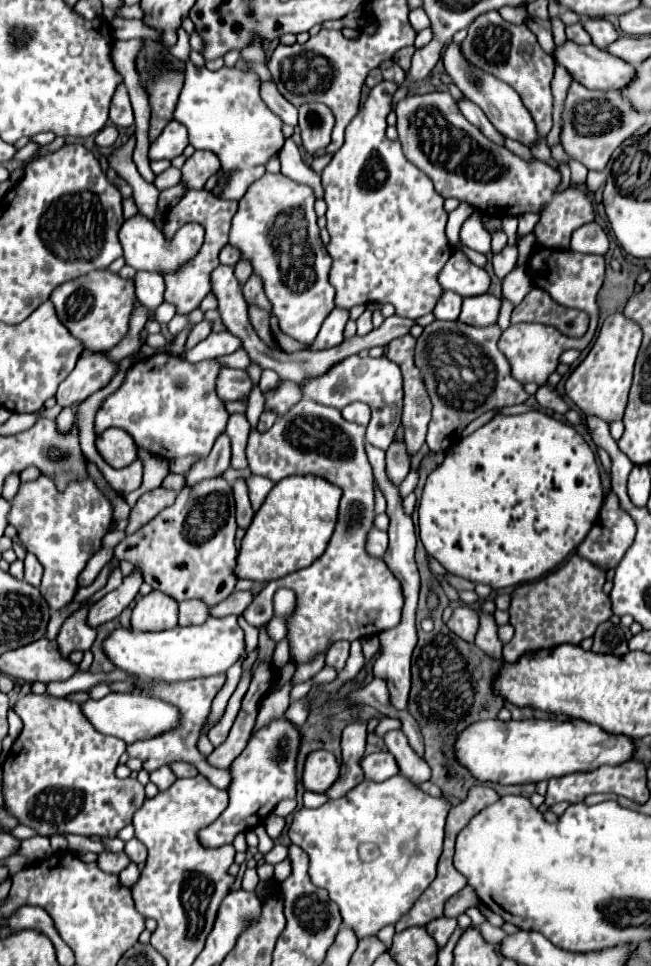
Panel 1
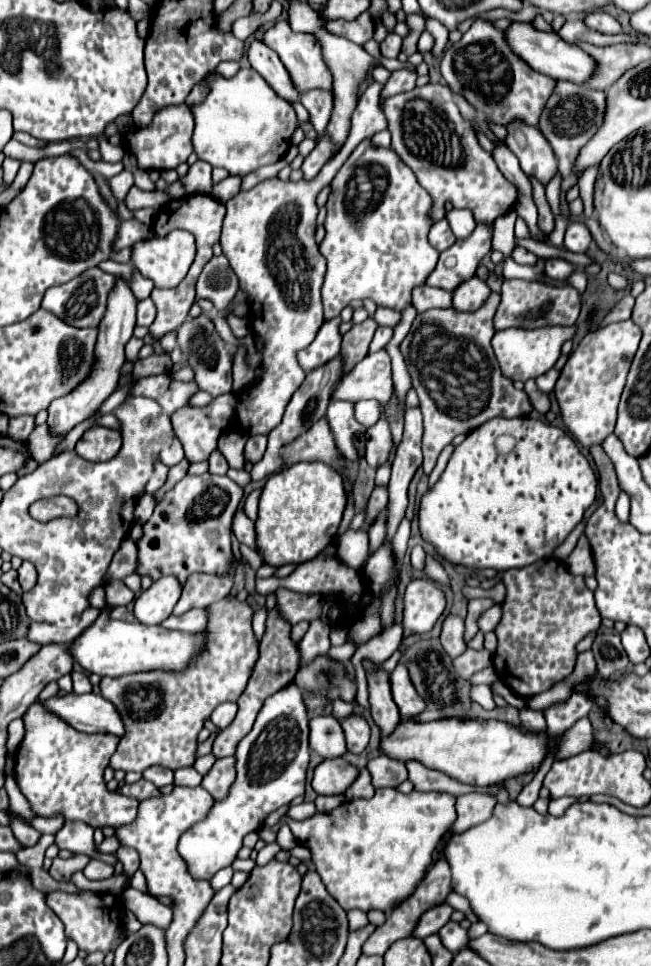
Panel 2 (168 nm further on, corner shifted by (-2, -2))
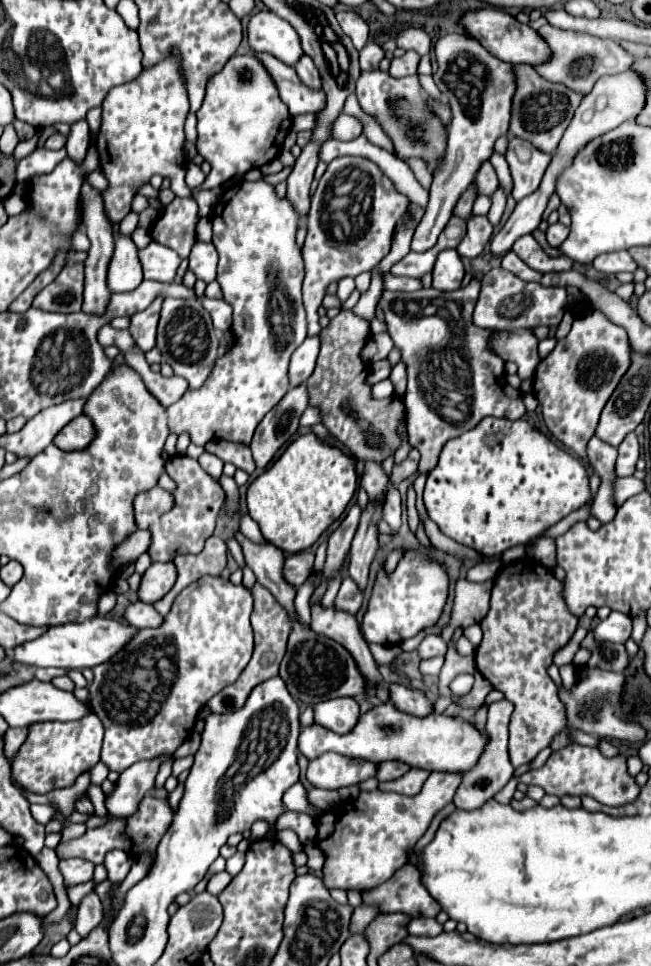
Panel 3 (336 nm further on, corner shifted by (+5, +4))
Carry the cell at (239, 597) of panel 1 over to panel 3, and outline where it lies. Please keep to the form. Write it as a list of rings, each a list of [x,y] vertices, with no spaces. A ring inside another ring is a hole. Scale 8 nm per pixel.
[[[135,601],[135,603],[129,603],[125,613],[123,613],[125,621],[131,625],[131,627],[137,627],[137,629],[143,629],[143,627],[159,627],[163,617],[159,613],[155,613],[155,609],[143,601]]]

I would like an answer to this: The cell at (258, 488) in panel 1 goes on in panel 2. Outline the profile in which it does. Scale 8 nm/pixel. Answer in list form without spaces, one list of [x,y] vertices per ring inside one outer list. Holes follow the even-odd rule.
[[[254,489],[248,497],[246,497],[246,503],[244,503],[244,511],[246,511],[246,515],[252,519],[252,521],[256,521],[256,513],[258,513],[258,499],[260,499],[260,493],[262,493],[262,489]]]

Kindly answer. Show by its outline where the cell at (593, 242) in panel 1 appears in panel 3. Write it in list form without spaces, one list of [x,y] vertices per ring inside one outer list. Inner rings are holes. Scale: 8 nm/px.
[[[555,223],[555,225],[551,225],[549,229],[547,229],[547,243],[551,245],[551,247],[559,247],[565,239],[567,239],[567,235],[569,235],[569,229],[565,227],[565,225],[561,225],[561,223]]]

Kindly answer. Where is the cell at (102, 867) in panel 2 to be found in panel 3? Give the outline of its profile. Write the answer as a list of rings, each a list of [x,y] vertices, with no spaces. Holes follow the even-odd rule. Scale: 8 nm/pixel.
[[[63,859],[63,861],[59,861],[59,871],[61,871],[67,887],[91,881],[93,869],[95,869],[95,865],[91,865],[91,861],[83,861],[83,859]]]

